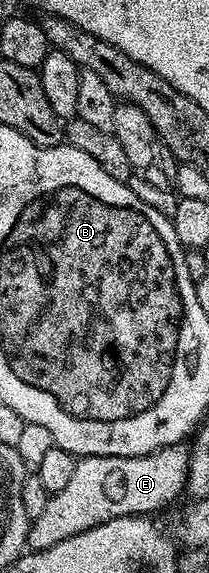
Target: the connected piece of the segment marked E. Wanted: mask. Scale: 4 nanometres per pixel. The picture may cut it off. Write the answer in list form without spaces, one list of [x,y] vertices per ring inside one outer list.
[[[170,445],[158,448],[156,451],[140,453],[141,455],[86,455],[78,458],[75,465],[75,473],[70,477],[65,488],[59,489],[59,493],[50,495],[46,508],[39,517],[29,524],[28,550],[40,553],[57,547],[59,541],[73,539],[75,533],[89,531],[95,525],[112,523],[115,519],[122,519],[125,515],[139,515],[149,517],[152,511],[165,507],[180,491],[186,490],[189,482],[189,457],[190,448]]]

